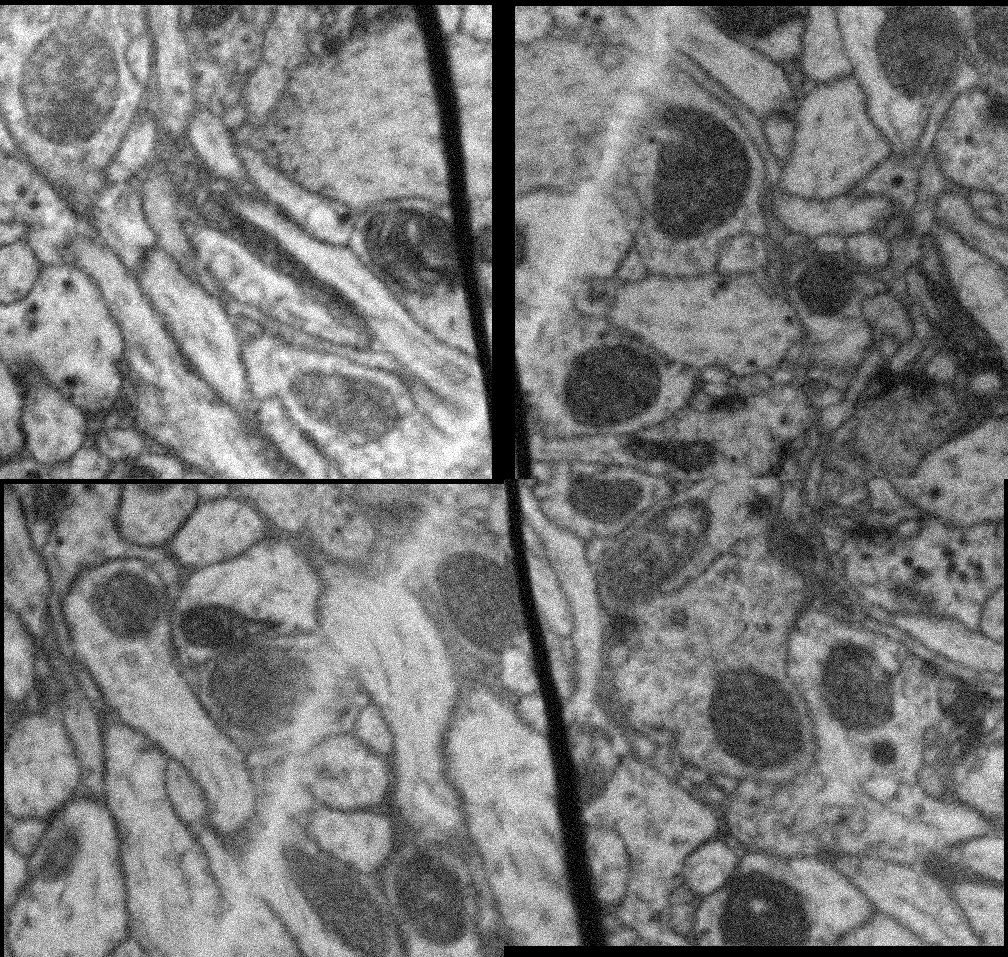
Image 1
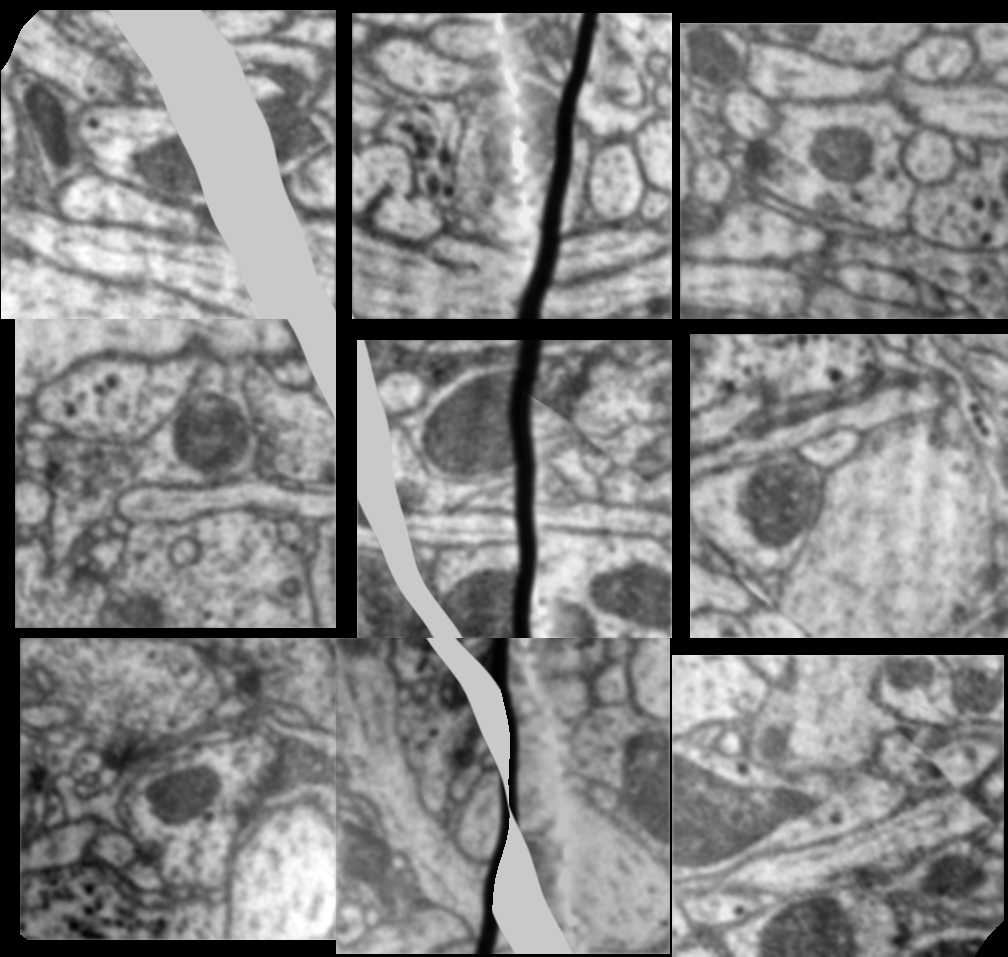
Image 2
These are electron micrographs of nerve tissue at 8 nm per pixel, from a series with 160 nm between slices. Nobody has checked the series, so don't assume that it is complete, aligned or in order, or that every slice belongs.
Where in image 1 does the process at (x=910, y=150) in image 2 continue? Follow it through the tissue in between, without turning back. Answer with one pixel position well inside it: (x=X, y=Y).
(x=6, y=276)

